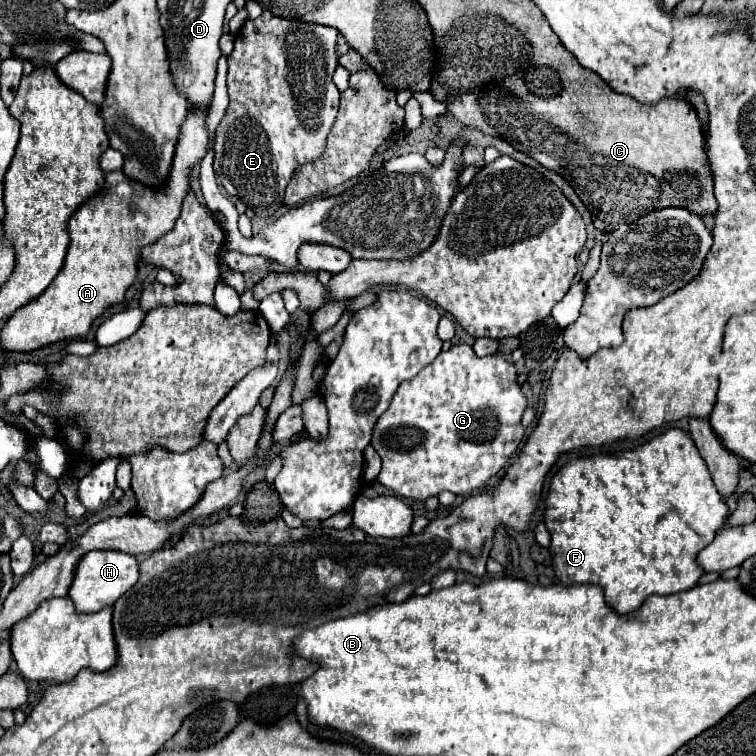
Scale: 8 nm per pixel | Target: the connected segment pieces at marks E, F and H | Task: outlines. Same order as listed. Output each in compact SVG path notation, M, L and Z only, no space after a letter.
M264 11L256 21L246 21L228 57L230 105L214 137L214 171L228 195L252 207L258 217L272 217L284 199L288 181L298 165L316 161L324 153L326 137L338 113L340 93L332 83L338 67L338 31L326 25L288 21Z
M668 429L632 451L582 457L564 465L552 479L544 513L544 523L552 537L554 573L560 583L600 585L606 591L608 607L618 615L640 609L652 593L670 595L696 587L704 575L704 569L696 565L696 553L714 539L726 519L728 505L716 491L692 437L682 429Z
M90 551L82 557L68 597L74 601L78 613L94 613L104 607L112 607L118 597L122 597L140 577L138 559L120 551Z

